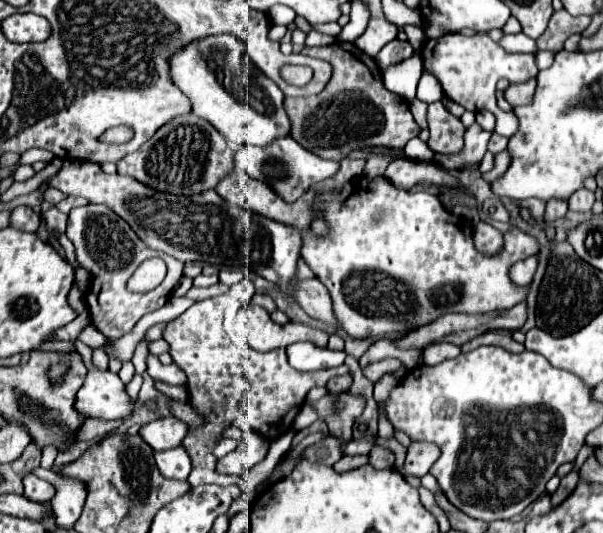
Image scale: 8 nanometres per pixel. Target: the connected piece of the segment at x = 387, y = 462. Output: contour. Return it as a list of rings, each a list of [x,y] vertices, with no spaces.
[[[373,447],[369,453],[369,465],[375,469],[391,469],[395,463],[395,455],[383,447]]]

